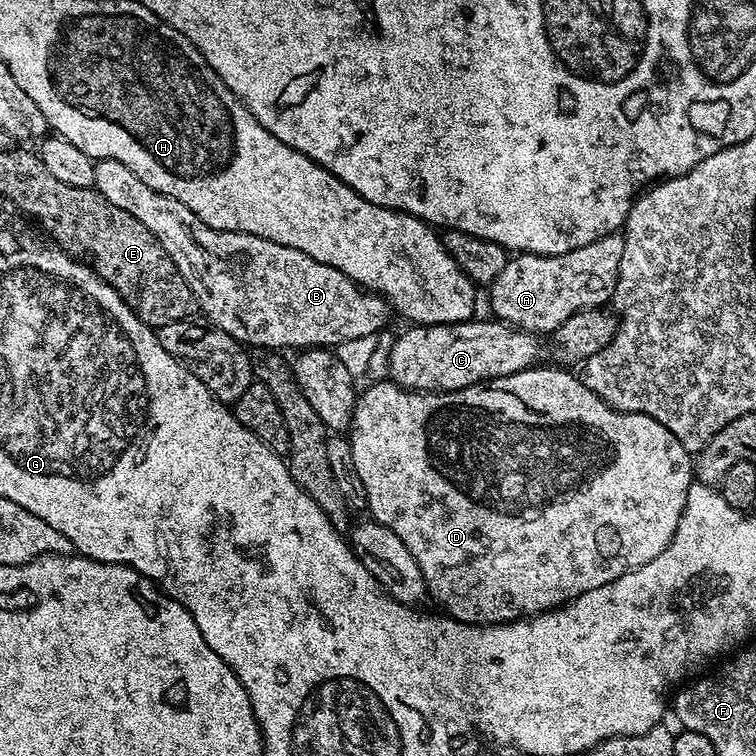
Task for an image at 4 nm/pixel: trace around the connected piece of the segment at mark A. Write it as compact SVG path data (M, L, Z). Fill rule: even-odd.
M613 234L590 242L590 246L578 246L578 250L570 250L570 254L535 256L525 252L513 255L506 270L502 270L487 289L492 303L491 315L524 332L550 334L562 326L566 318L611 301L620 277L623 249L623 235Z

